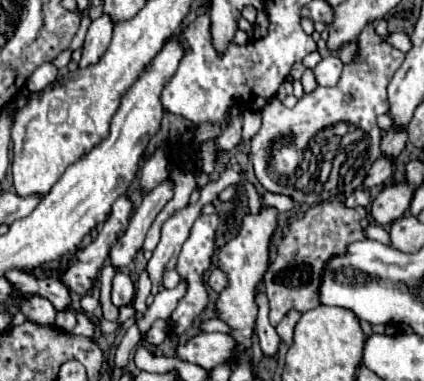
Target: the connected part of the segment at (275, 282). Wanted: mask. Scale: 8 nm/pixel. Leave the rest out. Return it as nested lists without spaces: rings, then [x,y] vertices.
[[[341,201],[317,203],[305,211],[303,219],[297,219],[289,225],[289,233],[283,237],[277,259],[269,265],[265,273],[265,295],[269,299],[269,321],[275,327],[289,309],[305,313],[319,305],[317,285],[321,283],[321,269],[333,253],[343,253],[345,245],[365,239],[359,225],[361,217],[367,215],[367,209],[345,209]]]

